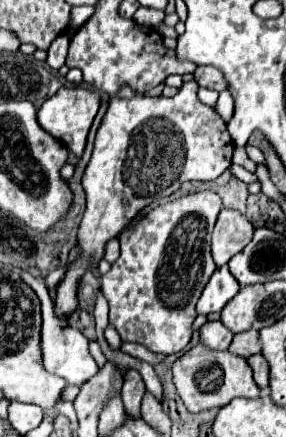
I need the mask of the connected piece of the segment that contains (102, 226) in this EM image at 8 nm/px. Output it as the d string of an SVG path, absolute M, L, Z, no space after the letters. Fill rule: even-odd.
M188 81L170 99L140 95L130 87L122 87L116 97L110 97L108 111L96 133L92 159L82 175L86 211L78 229L80 257L70 265L58 285L56 311L60 317L78 309L78 279L94 261L104 257L106 243L118 237L138 211L150 203L168 199L184 181L214 181L232 165L234 143L226 123L214 107L198 99L196 91L196 81Z

